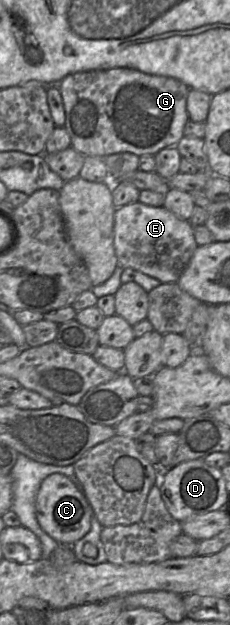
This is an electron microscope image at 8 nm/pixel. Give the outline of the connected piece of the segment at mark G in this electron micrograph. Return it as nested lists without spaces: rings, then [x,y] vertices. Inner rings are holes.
[[[113,68],[69,74],[58,85],[71,147],[85,157],[120,152],[155,155],[163,148],[175,147],[184,136],[190,88],[176,78]]]

